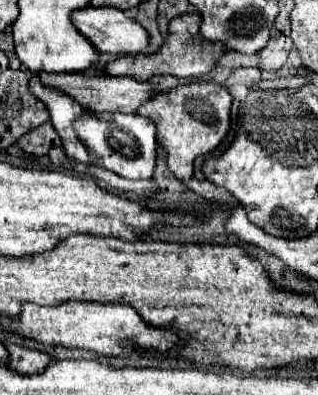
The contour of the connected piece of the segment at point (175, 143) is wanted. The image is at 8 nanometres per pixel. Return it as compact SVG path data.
M213 82L187 84L175 90L159 92L145 102L137 114L147 116L157 126L157 136L167 152L167 166L179 180L193 178L193 162L197 156L213 152L229 134L231 124L231 94L225 86Z

